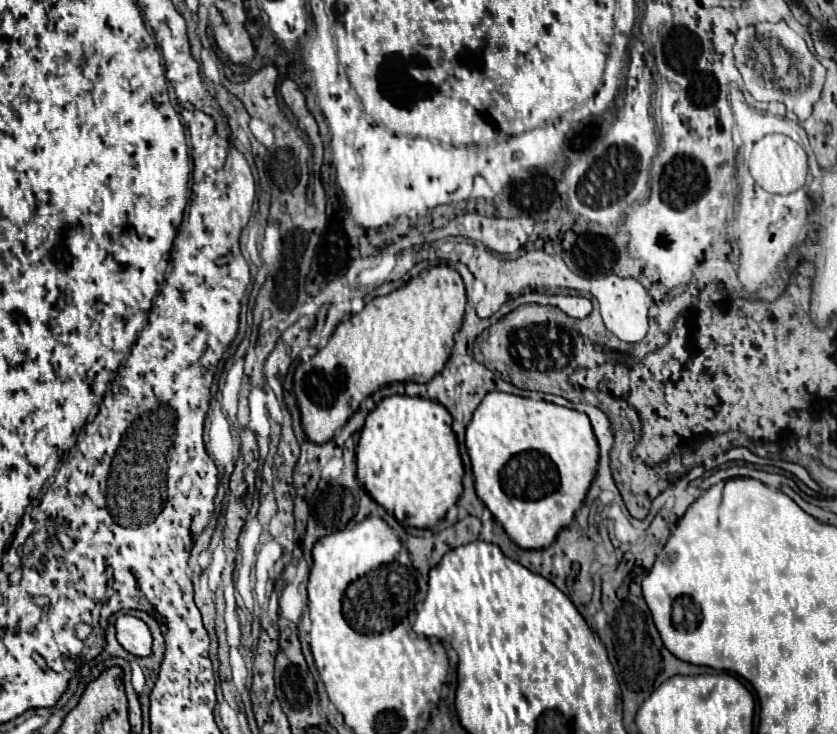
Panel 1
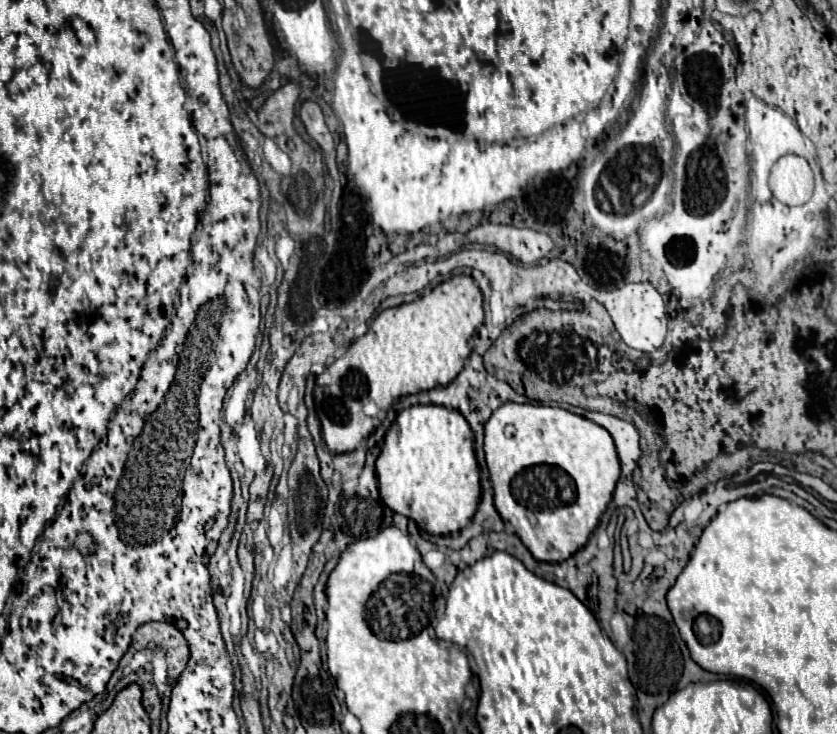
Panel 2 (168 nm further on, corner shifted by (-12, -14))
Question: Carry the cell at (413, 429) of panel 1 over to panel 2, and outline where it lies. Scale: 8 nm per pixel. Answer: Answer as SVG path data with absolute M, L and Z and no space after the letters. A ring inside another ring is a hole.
M413 405L393 421L375 463L379 493L389 509L413 519L431 535L461 531L481 499L481 469L473 451L473 431L457 409Z

